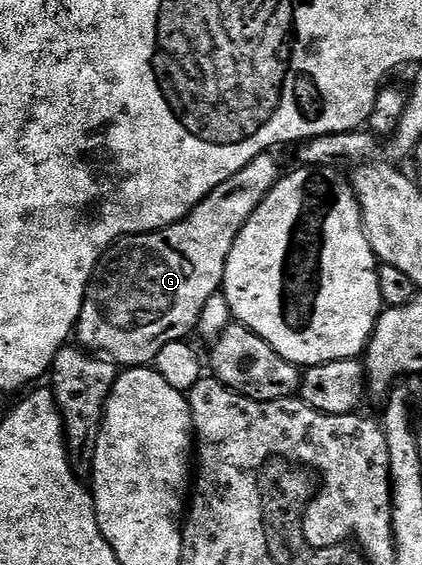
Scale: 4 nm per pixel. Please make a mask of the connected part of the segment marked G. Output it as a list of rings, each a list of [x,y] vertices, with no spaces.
[[[271,151],[257,155],[257,159],[253,159],[245,167],[241,167],[241,171],[237,171],[237,175],[225,179],[225,183],[218,185],[188,217],[182,217],[177,223],[173,223],[169,227],[158,229],[152,233],[132,233],[129,237],[120,237],[104,253],[103,260],[99,263],[99,268],[95,270],[95,275],[91,278],[91,285],[87,288],[87,294],[83,300],[79,324],[77,326],[77,341],[78,337],[80,341],[78,341],[78,344],[92,354],[102,355],[104,358],[114,361],[116,366],[147,367],[157,359],[160,352],[169,343],[190,338],[190,333],[194,334],[196,332],[199,320],[201,319],[201,313],[205,308],[205,303],[208,302],[211,295],[222,290],[225,263],[229,259],[229,251],[233,251],[233,243],[237,239],[237,235],[245,227],[245,223],[249,218],[257,211],[257,207],[269,195],[269,191],[273,191],[273,187],[279,182],[281,170],[279,170],[279,161],[274,157],[275,155]]]

